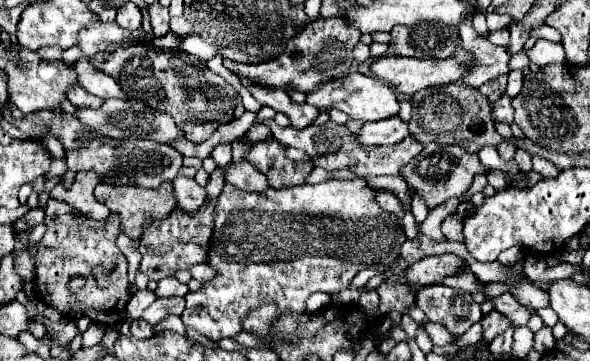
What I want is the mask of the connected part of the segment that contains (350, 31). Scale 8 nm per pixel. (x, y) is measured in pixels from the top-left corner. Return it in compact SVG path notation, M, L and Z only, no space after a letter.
M330 17L330 19L316 19L312 21L300 35L292 37L284 53L268 63L260 65L244 65L234 63L230 59L224 59L224 67L230 73L238 73L242 77L248 77L252 83L266 87L266 89L296 89L302 93L310 93L324 81L336 79L344 75L352 65L352 49L360 41L360 31L354 29L346 17Z

